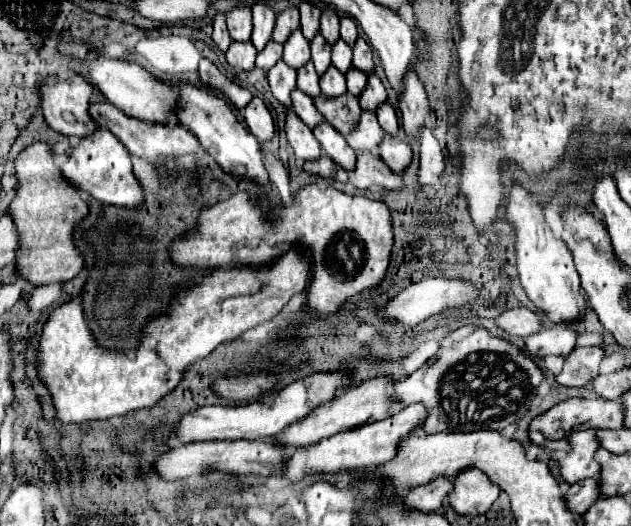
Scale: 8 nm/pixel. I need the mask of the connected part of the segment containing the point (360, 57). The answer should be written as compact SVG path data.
M357 38L355 46L353 46L353 66L363 70L365 74L367 74L367 70L373 72L373 52L363 38Z

